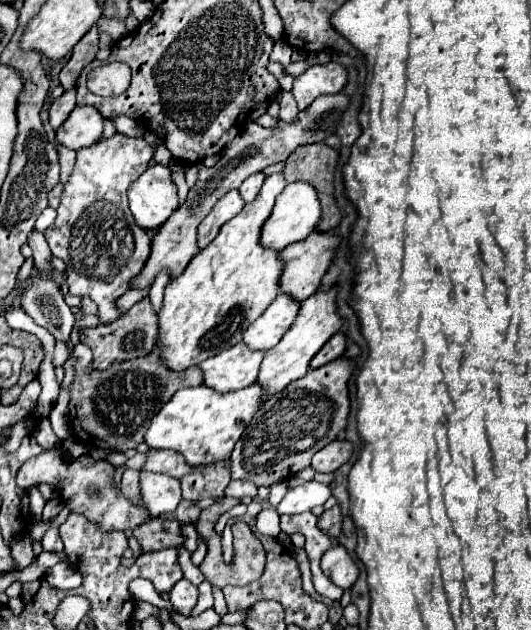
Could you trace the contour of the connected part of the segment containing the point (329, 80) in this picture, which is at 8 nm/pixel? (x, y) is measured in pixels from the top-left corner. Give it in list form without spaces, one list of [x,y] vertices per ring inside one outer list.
[[[326,63],[326,65],[312,65],[302,75],[294,79],[292,95],[298,103],[298,109],[304,111],[308,105],[328,93],[340,93],[346,85],[346,69],[340,63]]]

